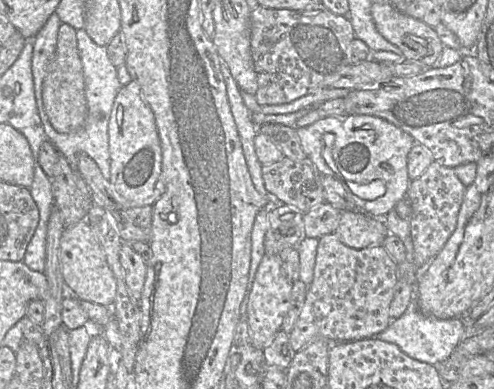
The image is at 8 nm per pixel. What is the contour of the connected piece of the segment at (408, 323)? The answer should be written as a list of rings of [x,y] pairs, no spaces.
[[[414,296],[407,310],[399,318],[391,320],[388,327],[374,337],[396,344],[413,359],[437,365],[455,351],[466,334],[467,324],[462,318],[438,319],[425,315],[419,309]]]

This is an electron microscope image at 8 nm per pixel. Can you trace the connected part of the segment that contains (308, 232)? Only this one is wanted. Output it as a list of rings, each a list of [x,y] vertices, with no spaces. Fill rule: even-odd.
[[[329,202],[321,203],[304,214],[305,236],[321,238],[324,235],[335,233],[342,211]]]

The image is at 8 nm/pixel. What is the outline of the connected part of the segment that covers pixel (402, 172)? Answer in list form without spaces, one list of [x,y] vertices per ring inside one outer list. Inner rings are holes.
[[[347,114],[320,118],[313,124],[296,130],[308,161],[316,167],[321,176],[331,176],[344,185],[354,200],[356,210],[384,219],[399,201],[406,198],[411,182],[407,167],[408,155],[416,142],[401,128],[377,116]],[[326,146],[331,146],[332,163],[326,163],[324,160],[323,152]]]

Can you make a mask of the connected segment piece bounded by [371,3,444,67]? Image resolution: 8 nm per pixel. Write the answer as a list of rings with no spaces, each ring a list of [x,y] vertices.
[[[373,3],[371,15],[377,31],[401,50],[402,58],[436,66],[444,45],[434,28],[387,4]]]

